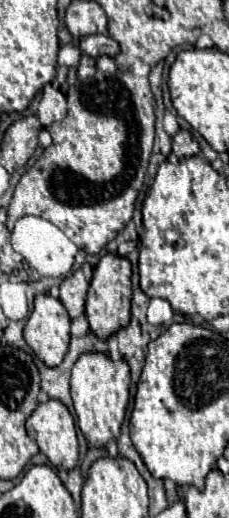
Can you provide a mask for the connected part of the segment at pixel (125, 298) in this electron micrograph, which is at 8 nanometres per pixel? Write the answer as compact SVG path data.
M104 254L100 262L94 268L94 276L88 288L88 298L86 298L86 316L90 322L90 330L96 336L110 336L118 328L126 326L130 320L130 298L132 298L132 286L130 286L130 262L124 256L118 254Z

